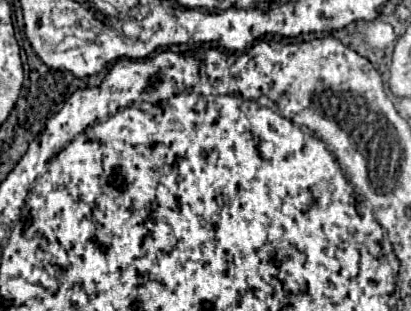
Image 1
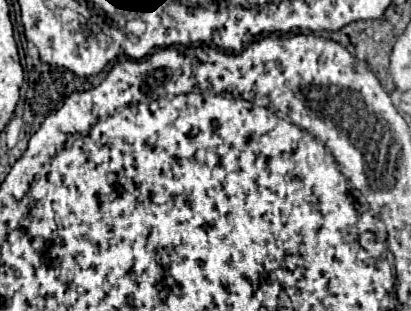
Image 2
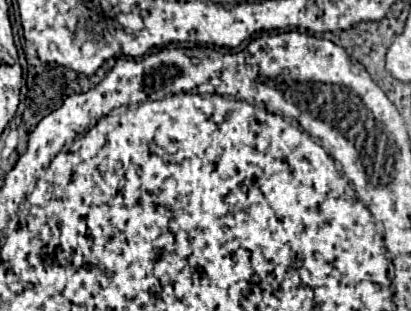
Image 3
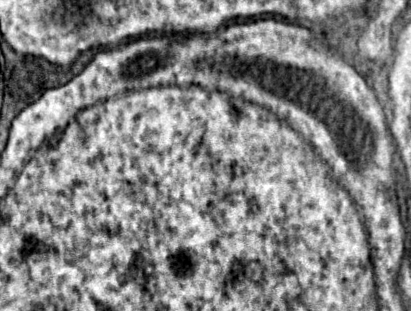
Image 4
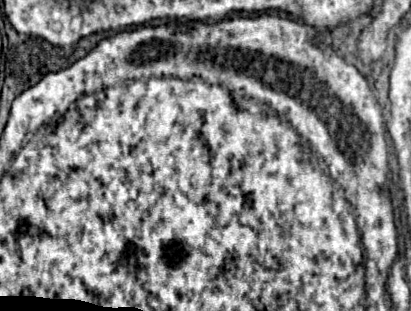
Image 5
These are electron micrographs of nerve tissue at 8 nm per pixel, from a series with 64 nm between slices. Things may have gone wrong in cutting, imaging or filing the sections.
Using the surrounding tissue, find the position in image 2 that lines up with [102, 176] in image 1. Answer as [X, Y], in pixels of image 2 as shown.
[102, 176]

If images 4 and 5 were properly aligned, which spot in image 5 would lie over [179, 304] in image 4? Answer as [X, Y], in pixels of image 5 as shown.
[169, 294]

